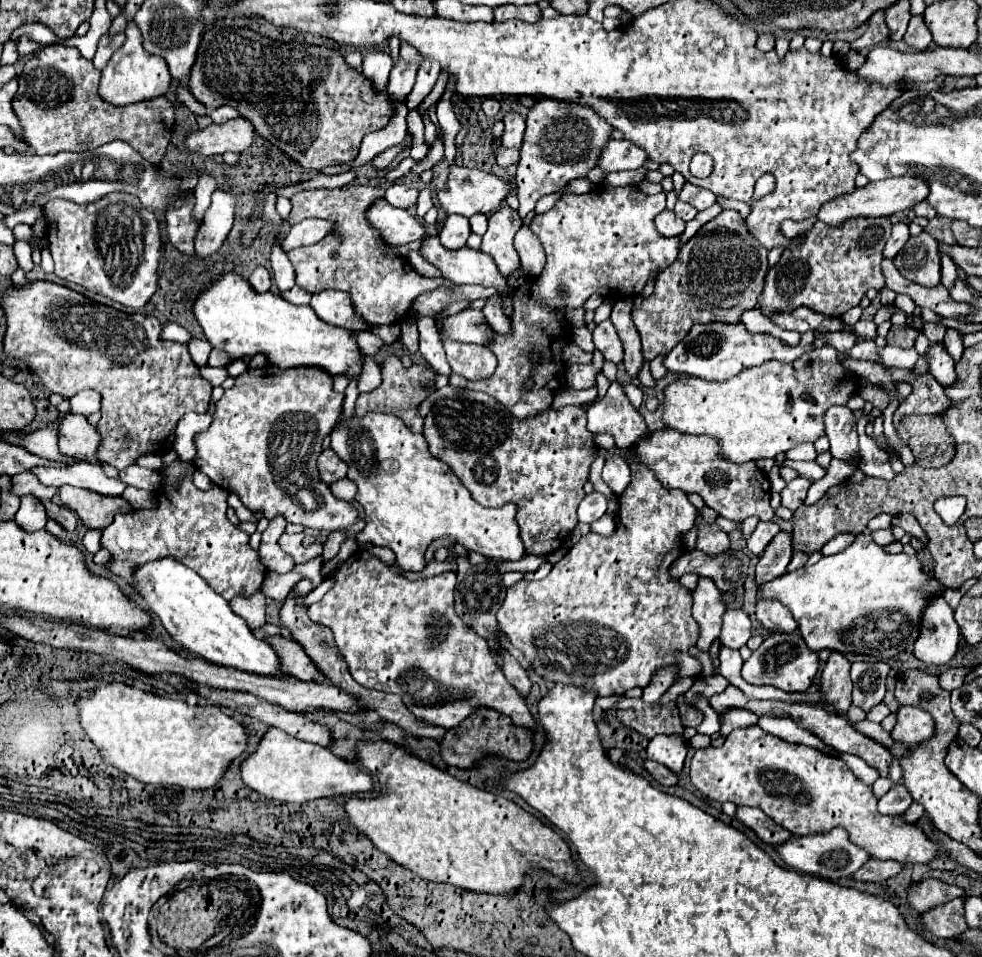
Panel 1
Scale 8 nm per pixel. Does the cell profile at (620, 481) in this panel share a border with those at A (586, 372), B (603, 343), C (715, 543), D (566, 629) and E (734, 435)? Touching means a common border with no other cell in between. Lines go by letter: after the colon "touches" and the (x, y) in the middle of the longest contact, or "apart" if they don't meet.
A: apart
B: apart
C: apart
D: touches (630, 480)
E: apart

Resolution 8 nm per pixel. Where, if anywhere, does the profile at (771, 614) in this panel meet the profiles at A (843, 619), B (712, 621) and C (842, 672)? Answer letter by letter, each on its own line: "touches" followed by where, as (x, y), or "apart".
A: touches (783, 606)
B: apart
C: apart

